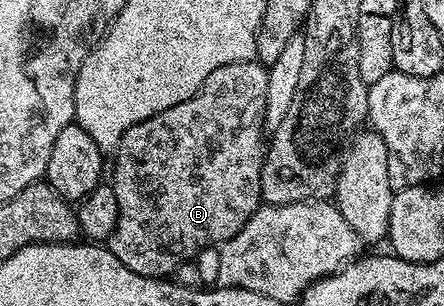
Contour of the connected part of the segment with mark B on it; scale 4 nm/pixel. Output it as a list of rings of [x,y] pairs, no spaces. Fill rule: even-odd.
[[[239,61],[238,63],[226,63],[226,67],[218,67],[206,75],[202,87],[190,99],[182,103],[174,103],[166,111],[146,119],[142,123],[134,123],[122,135],[122,139],[116,144],[114,156],[110,161],[111,187],[114,189],[115,198],[118,199],[118,219],[113,233],[106,241],[106,248],[130,271],[147,277],[167,278],[168,273],[175,271],[179,265],[190,262],[197,256],[200,250],[207,248],[210,243],[223,243],[229,241],[235,233],[242,231],[242,227],[254,215],[254,211],[260,208],[262,198],[260,195],[260,172],[264,166],[266,152],[266,130],[264,116],[266,115],[266,83],[268,82],[268,70],[259,61]]]

